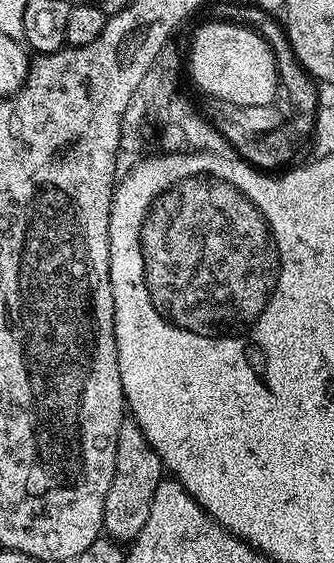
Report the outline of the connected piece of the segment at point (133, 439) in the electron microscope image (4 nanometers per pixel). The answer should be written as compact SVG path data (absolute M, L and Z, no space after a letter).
M133 418L124 419L121 430L117 430L113 482L109 482L109 494L105 494L103 530L112 541L130 542L137 534L141 534L149 518L149 506L153 502L153 494L164 478L165 469L161 458L145 438L141 426Z

